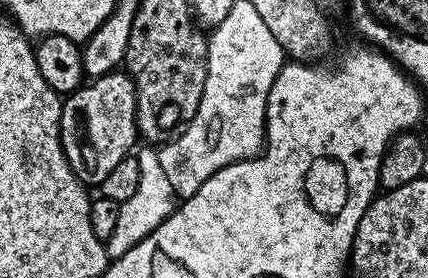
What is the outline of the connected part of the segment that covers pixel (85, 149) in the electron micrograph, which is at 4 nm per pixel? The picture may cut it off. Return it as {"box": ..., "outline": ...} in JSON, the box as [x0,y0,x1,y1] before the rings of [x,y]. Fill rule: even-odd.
{"box":[60,70,138,186],"outline":[[[122,70],[108,72],[69,93],[62,103],[60,141],[67,161],[82,184],[100,186],[138,140],[136,87],[132,77]]]}

